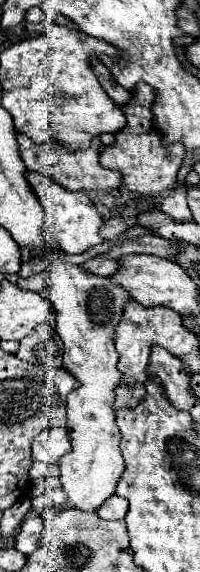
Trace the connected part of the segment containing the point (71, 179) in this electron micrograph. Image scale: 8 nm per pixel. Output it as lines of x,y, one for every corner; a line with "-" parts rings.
17,135
17,141
19,141
21,159
29,171
39,171
47,177
53,177
53,181
57,181
69,191
113,191
121,187
121,173
113,169
105,169
99,163
99,139
91,139
91,145
87,149
81,149
81,153
69,153
57,143
37,145
29,141
29,137
23,137
23,135

